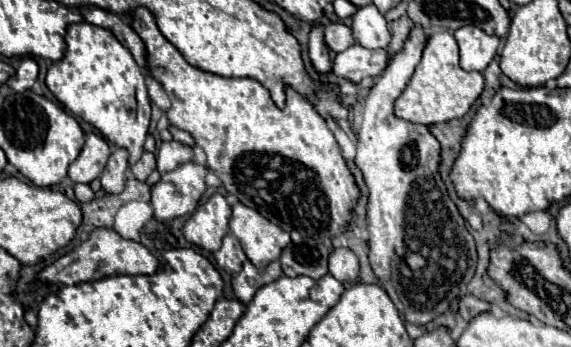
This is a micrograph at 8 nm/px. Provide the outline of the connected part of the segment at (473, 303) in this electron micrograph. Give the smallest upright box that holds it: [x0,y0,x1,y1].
[460,295,490,321]

